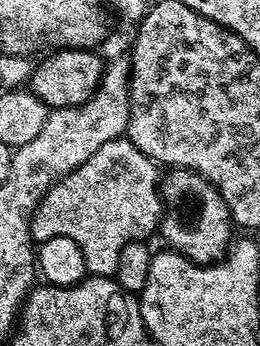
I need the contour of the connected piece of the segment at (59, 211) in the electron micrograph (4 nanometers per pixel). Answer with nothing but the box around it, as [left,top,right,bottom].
[31,136,163,278]

